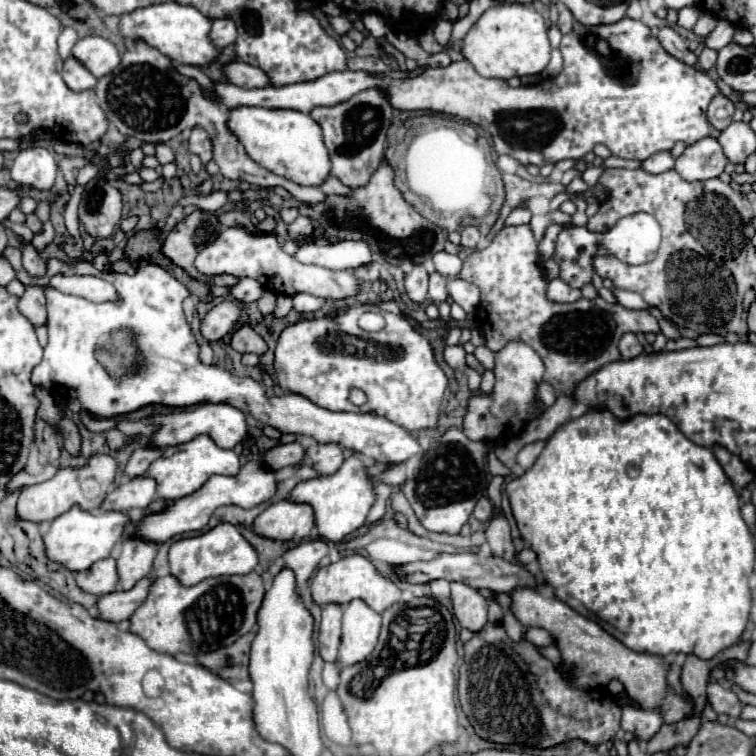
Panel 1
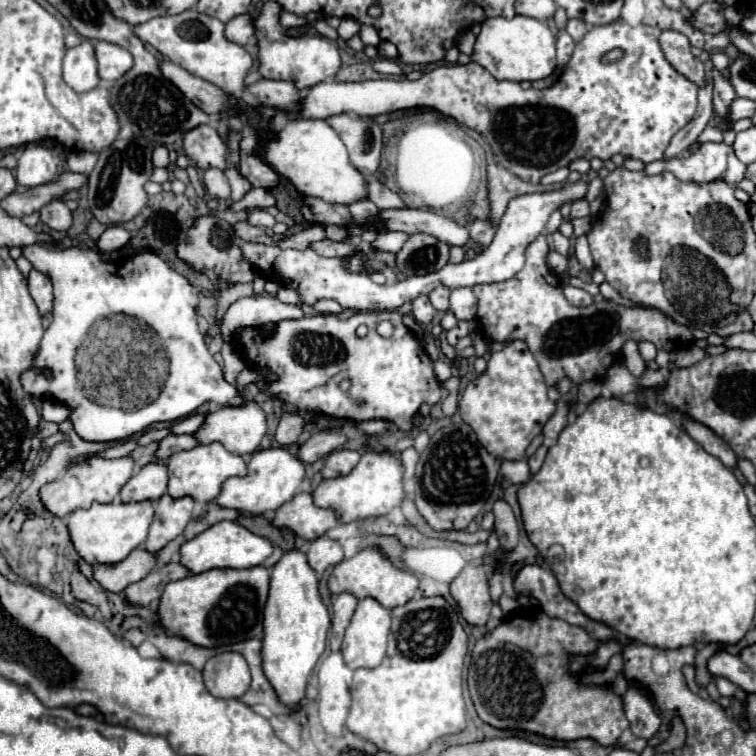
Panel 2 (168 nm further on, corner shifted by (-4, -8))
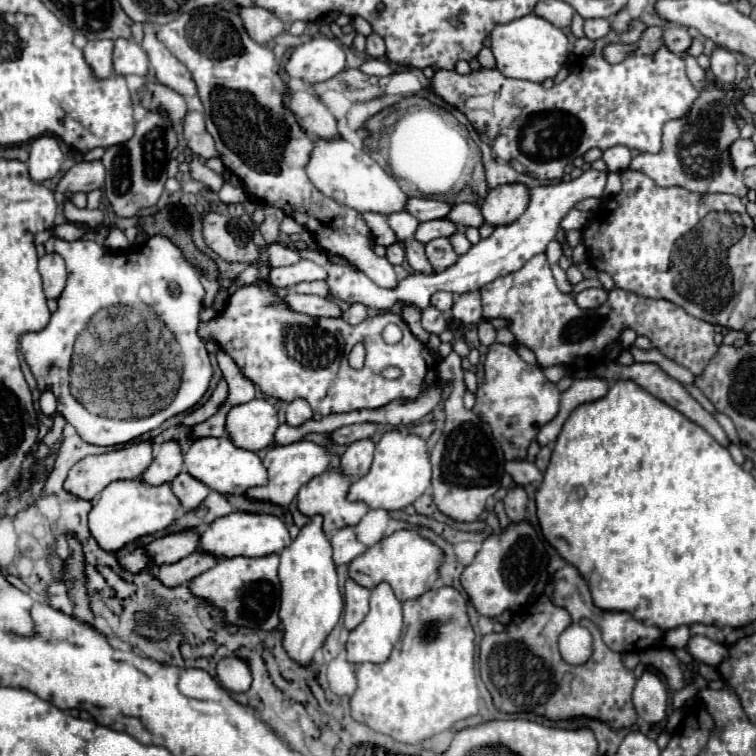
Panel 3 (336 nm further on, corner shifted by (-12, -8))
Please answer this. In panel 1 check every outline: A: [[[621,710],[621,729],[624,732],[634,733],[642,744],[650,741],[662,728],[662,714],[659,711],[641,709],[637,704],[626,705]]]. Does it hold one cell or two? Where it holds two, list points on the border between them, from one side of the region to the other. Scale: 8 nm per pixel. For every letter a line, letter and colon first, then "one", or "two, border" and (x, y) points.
A: one

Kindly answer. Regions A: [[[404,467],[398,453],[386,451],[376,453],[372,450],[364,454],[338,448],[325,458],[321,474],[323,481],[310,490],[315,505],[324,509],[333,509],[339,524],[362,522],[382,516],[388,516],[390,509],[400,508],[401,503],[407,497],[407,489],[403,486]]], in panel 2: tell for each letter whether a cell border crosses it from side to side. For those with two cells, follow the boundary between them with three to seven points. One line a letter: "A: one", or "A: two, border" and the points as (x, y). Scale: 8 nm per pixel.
A: two, border (361, 455), (356, 464), (346, 474), (324, 479)

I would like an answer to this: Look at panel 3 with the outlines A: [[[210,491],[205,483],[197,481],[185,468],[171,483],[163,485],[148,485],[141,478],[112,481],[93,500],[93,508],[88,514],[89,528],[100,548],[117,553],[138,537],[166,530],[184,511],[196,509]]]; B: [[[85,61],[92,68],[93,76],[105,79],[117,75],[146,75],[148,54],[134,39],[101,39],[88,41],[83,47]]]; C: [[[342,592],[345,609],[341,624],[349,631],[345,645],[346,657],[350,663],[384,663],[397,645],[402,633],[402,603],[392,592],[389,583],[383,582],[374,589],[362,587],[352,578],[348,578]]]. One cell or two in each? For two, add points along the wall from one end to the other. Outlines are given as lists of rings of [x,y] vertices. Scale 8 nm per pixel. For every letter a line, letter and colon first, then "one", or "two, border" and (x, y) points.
A: two, border (171, 483), (171, 490), (184, 510)
B: two, border (114, 41), (112, 51), (114, 73)
C: two, border (371, 590), (368, 599), (368, 612), (349, 631)

